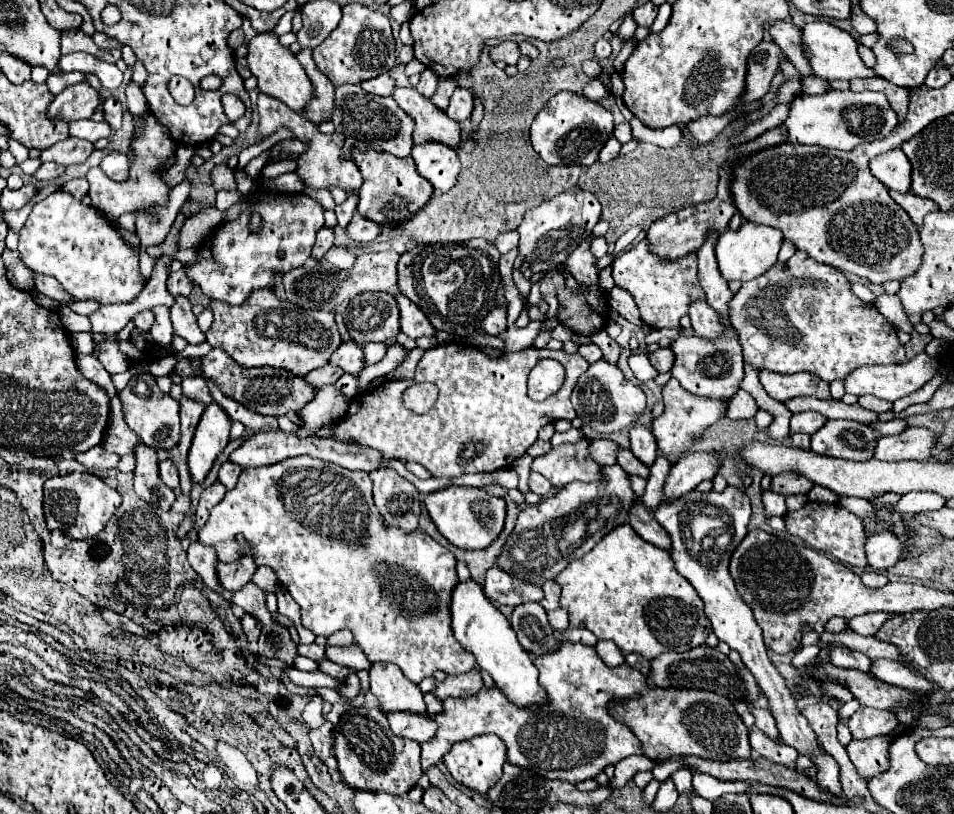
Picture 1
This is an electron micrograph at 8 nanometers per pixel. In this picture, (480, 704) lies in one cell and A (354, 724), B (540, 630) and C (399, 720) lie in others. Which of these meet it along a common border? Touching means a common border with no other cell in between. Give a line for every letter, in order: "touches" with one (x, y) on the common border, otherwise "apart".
A: touches (420, 758)
B: touches (547, 651)
C: touches (434, 729)

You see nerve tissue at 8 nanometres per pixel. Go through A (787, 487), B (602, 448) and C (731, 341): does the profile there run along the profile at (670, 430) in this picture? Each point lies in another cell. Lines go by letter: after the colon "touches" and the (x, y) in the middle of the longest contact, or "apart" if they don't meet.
A: apart
B: apart
C: touches (693, 392)

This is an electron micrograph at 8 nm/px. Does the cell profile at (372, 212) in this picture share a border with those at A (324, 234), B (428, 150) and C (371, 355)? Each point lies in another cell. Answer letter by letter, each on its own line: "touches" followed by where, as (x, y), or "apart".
A: apart
B: touches (420, 172)
C: apart

